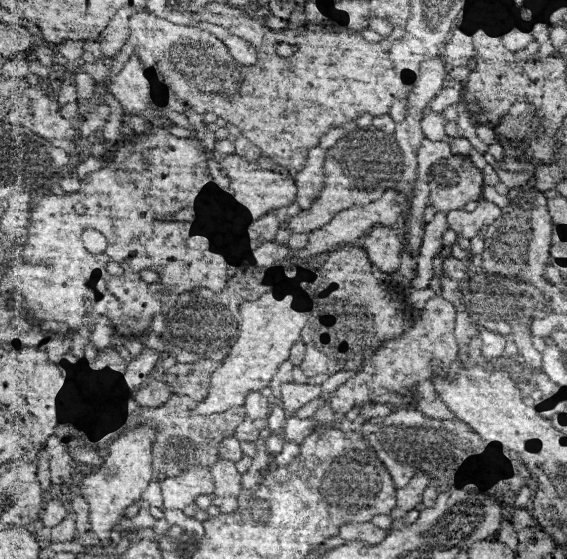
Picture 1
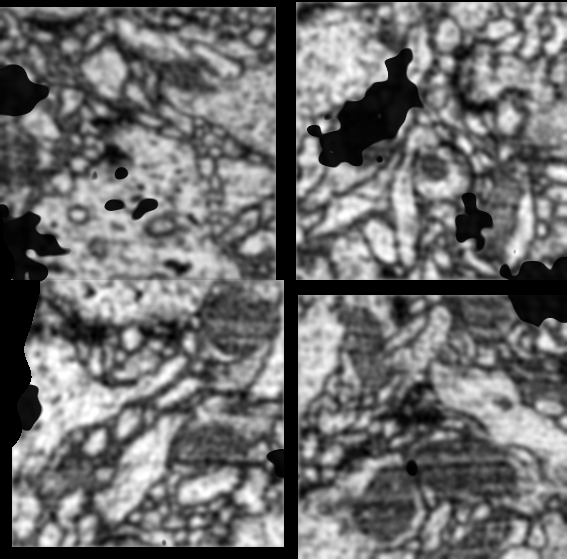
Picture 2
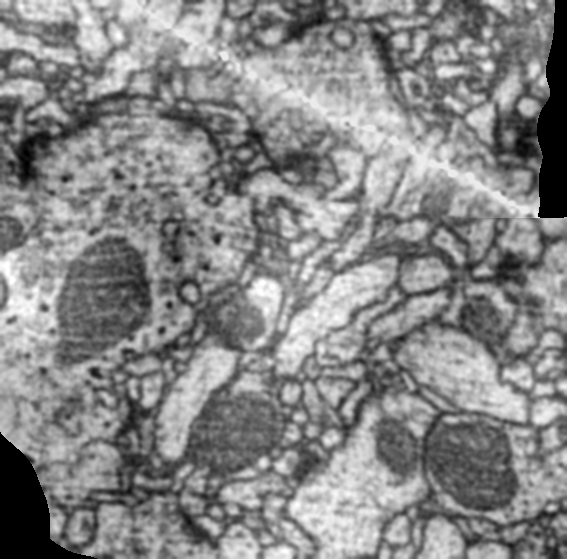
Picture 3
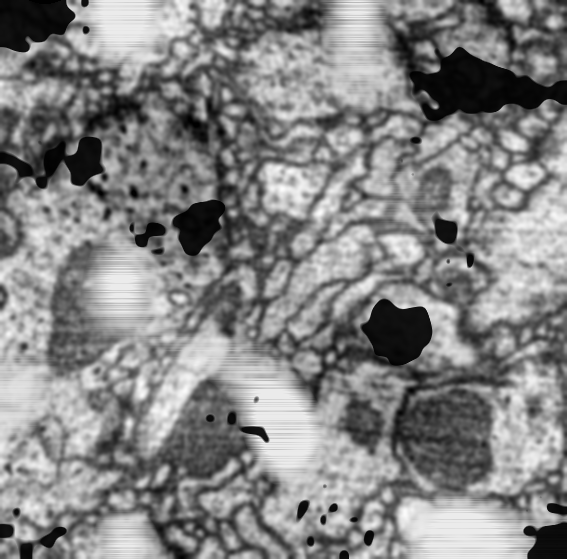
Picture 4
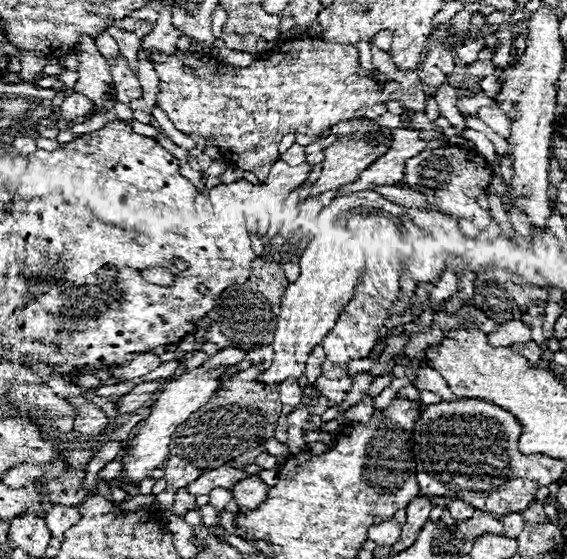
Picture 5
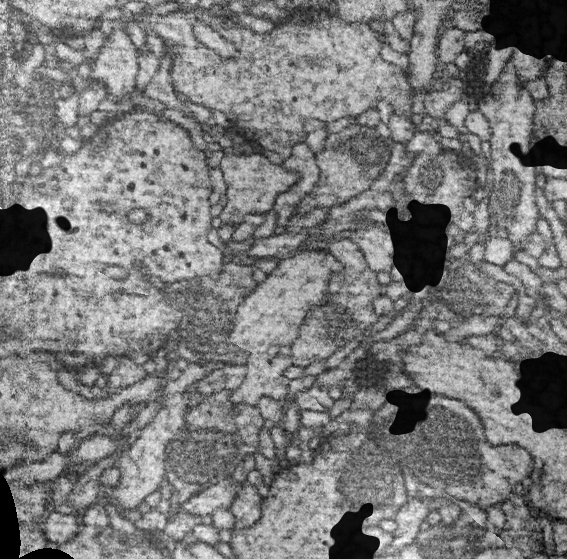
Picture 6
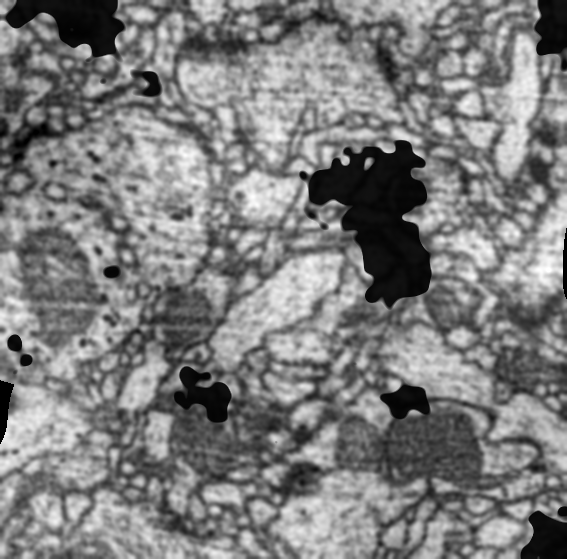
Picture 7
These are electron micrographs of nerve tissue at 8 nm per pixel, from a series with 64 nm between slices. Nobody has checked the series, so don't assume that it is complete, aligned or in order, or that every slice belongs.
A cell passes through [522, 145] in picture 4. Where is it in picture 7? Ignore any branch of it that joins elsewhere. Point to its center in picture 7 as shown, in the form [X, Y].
[482, 133]

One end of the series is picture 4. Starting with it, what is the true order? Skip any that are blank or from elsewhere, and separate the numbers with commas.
4, 3, 7, 5, 6, 2, 1

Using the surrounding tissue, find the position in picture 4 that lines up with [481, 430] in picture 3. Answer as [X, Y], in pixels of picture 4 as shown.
[459, 400]

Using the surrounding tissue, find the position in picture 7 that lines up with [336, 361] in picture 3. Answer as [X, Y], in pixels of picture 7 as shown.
[292, 355]

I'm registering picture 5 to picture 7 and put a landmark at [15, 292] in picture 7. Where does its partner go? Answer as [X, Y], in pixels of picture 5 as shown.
[1, 311]

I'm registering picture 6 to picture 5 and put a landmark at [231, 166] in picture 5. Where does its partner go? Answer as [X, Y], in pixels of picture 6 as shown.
[247, 139]

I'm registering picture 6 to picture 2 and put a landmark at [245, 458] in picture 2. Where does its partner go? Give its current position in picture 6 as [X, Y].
[232, 470]

